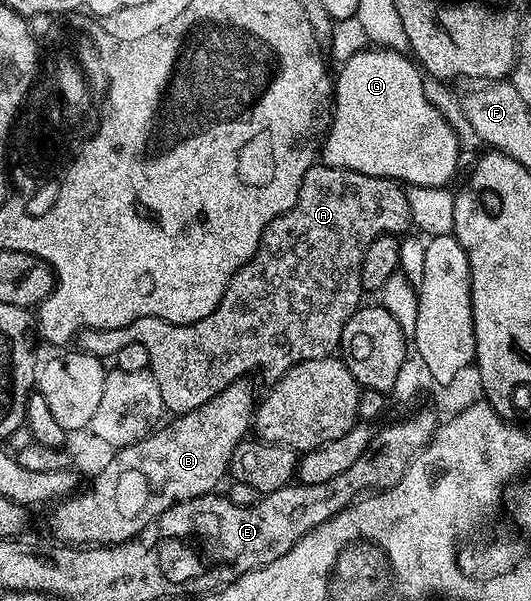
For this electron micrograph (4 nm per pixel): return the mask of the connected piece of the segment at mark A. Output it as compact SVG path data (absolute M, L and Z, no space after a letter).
M324 161L318 162L307 169L295 205L267 225L255 253L239 268L235 277L231 277L219 305L210 315L194 323L140 319L119 329L80 331L75 340L76 350L109 361L128 343L146 347L148 371L155 377L159 393L163 393L165 411L174 416L199 409L199 405L211 401L211 397L227 389L227 385L236 379L252 376L252 371L261 371L263 378L276 381L303 361L330 358L340 348L341 334L347 321L363 303L361 266L367 245L380 235L401 237L405 230L410 230L405 194L406 188L392 179L371 177L351 169L331 167Z

